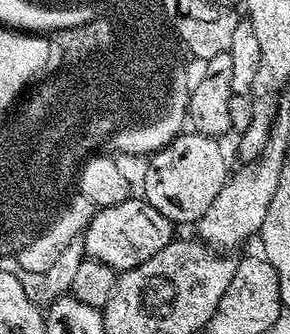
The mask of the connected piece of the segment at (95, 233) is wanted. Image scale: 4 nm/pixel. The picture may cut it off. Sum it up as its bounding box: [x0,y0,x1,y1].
[82,198,176,273]

